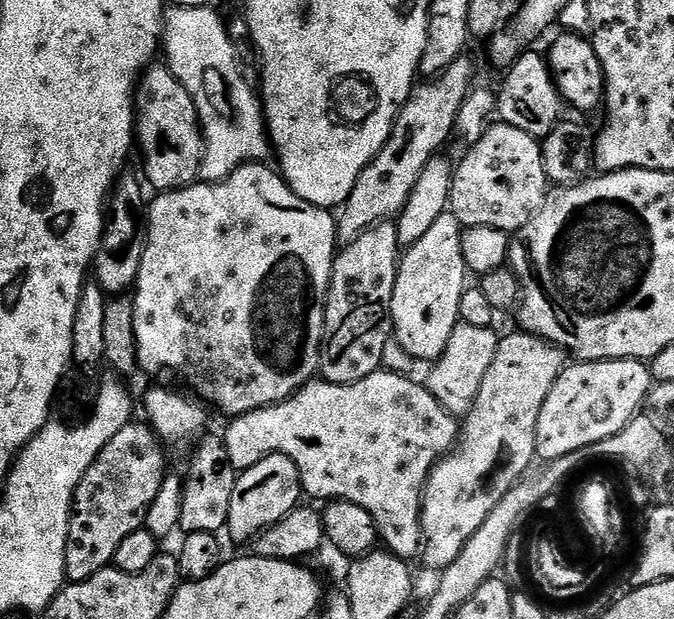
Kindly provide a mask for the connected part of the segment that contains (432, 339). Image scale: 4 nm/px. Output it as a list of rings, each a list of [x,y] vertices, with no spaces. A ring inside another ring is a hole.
[[[449,210],[430,226],[425,237],[411,244],[401,257],[397,269],[394,298],[391,299],[391,314],[394,338],[417,359],[434,362],[445,352],[446,342],[453,333],[454,326],[460,322],[461,298],[467,287],[468,271],[462,254],[463,224]]]

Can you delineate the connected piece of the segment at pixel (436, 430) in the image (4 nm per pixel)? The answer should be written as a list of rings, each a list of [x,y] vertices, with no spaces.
[[[387,370],[370,374],[353,384],[332,384],[317,378],[288,400],[247,412],[227,423],[228,429],[223,429],[222,435],[237,473],[268,456],[288,456],[298,466],[300,483],[307,495],[309,492],[323,502],[349,500],[362,506],[362,510],[374,518],[387,551],[409,562],[421,555],[425,539],[420,511],[428,476],[441,456],[447,456],[455,448],[461,429],[457,417],[449,414],[423,383]]]

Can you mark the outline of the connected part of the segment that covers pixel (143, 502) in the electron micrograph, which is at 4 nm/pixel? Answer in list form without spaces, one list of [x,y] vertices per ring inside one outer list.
[[[147,423],[122,426],[94,458],[90,470],[78,482],[72,499],[72,517],[68,523],[65,577],[71,583],[86,582],[115,561],[118,546],[130,534],[144,527],[146,514],[162,490],[165,445]]]

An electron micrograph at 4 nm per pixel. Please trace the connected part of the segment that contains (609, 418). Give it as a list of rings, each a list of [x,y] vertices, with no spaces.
[[[586,360],[569,363],[562,370],[558,382],[554,382],[550,394],[546,394],[546,402],[542,402],[542,414],[538,414],[536,431],[537,457],[549,462],[618,435],[643,409],[640,407],[645,407],[648,393],[653,387],[652,369],[643,360]]]

